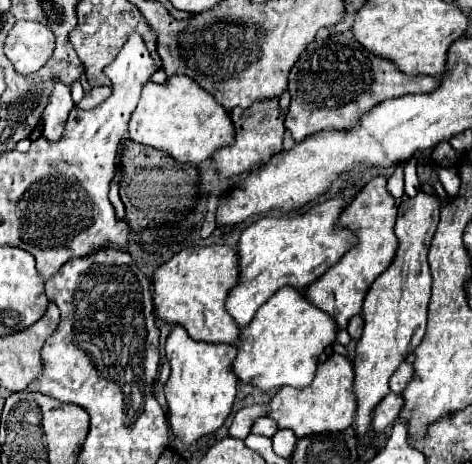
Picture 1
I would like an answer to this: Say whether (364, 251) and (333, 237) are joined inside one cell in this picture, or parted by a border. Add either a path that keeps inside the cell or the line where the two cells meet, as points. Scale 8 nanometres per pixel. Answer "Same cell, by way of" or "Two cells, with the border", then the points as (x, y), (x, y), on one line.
Two cells, with the border (332, 267), (357, 243), (355, 234), (348, 231), (347, 228), (338, 227), (339, 216), (343, 212)

